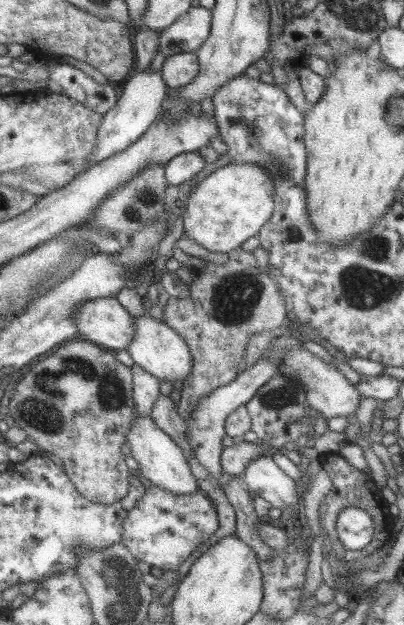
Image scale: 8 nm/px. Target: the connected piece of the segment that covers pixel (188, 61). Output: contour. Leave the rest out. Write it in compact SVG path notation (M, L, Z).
M195 52L172 54L161 65L160 75L166 88L177 89L189 84L198 73L198 58Z

